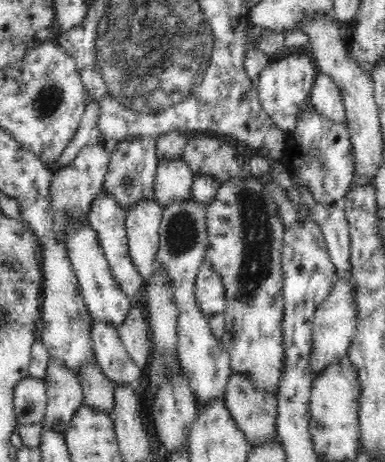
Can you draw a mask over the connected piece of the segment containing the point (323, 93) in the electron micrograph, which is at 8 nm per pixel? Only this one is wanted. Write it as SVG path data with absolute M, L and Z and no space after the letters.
M318 71L309 95L314 111L333 122L346 123L347 117L341 92L330 76Z

